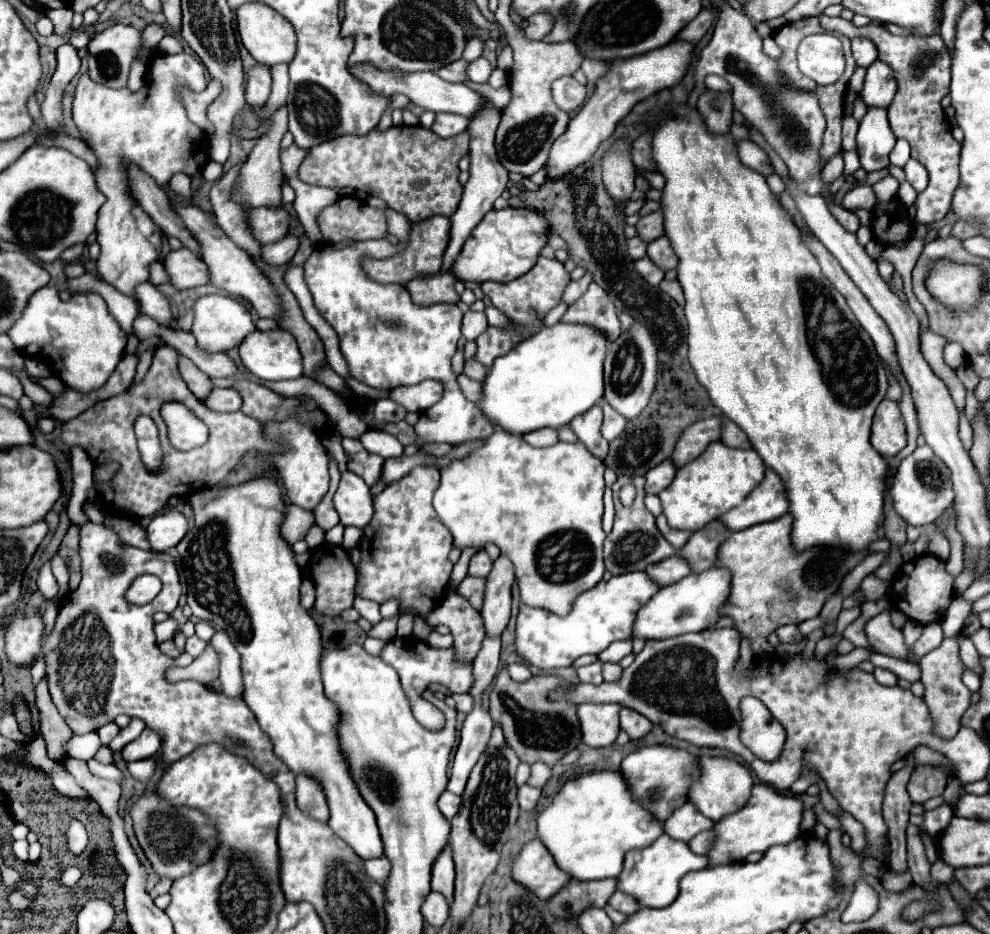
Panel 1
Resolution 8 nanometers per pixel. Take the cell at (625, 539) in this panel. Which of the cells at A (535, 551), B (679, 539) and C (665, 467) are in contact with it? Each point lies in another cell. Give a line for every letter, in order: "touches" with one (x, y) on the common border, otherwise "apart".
A: touches (602, 553)
B: touches (663, 535)
C: touches (643, 486)

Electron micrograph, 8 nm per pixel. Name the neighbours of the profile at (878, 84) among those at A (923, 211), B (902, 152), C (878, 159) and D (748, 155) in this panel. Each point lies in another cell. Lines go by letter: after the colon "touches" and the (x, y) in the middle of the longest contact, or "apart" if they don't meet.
A: touches (893, 77)
B: apart
C: touches (878, 106)
D: apart

